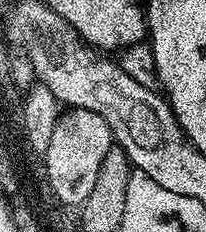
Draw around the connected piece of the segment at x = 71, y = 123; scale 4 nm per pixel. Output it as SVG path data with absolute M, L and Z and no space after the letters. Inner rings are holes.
M85 108L64 109L55 119L53 136L45 154L47 175L55 185L55 190L59 190L58 198L65 198L72 206L82 207L89 192L93 192L93 184L97 184L101 160L105 160L112 148L113 135L109 124L105 124L105 120L97 116L97 112L89 112Z

